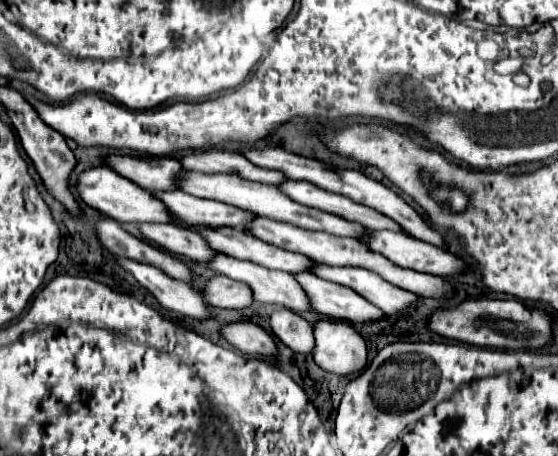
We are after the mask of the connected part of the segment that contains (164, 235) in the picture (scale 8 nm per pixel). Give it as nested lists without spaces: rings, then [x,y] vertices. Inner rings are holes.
[[[138,224],[138,228],[146,242],[170,254],[178,254],[194,262],[202,262],[202,258],[210,258],[210,254],[216,254],[206,246],[206,242],[202,242],[196,232],[188,228],[180,228],[174,224]]]

